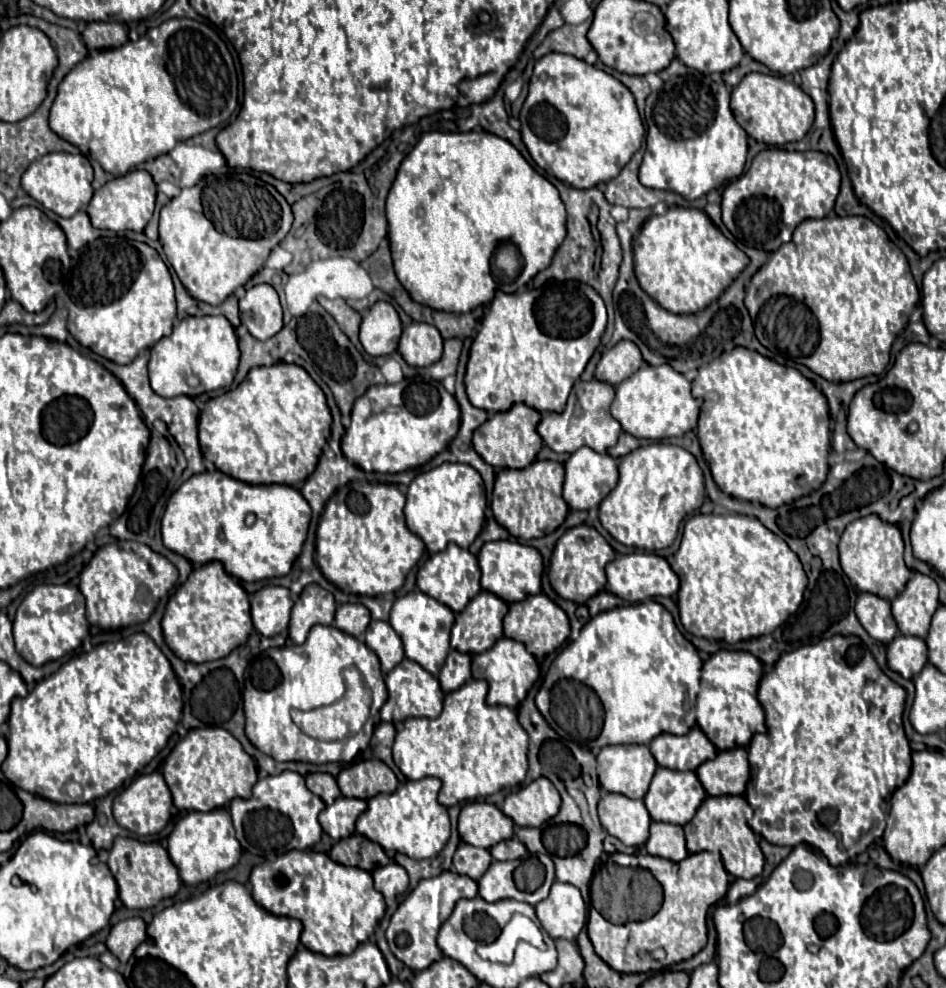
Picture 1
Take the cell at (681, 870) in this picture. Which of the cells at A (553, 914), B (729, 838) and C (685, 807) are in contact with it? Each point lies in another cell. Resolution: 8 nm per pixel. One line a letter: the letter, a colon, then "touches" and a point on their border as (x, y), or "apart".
A: touches (587, 916)
B: touches (713, 851)
C: apart

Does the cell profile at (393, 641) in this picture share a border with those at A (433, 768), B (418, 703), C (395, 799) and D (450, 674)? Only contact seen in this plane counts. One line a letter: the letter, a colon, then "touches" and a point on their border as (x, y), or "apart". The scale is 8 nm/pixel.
A: apart
B: touches (395, 665)
C: apart
D: apart

